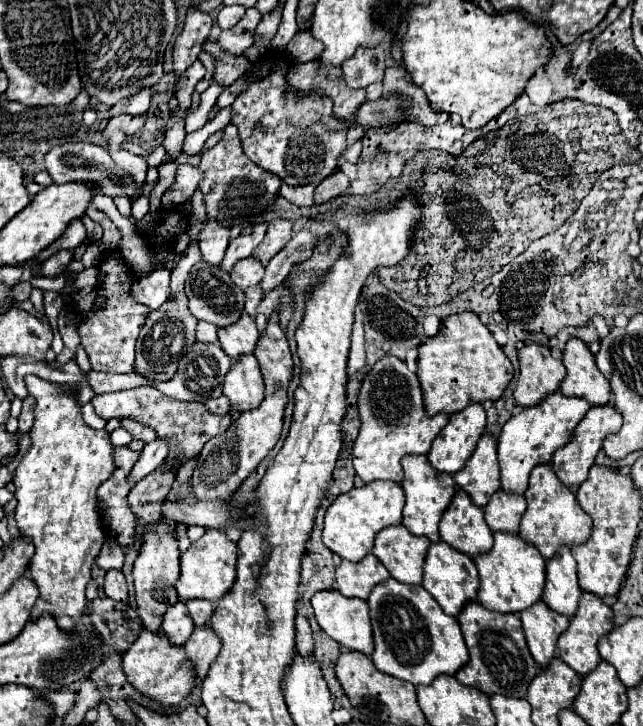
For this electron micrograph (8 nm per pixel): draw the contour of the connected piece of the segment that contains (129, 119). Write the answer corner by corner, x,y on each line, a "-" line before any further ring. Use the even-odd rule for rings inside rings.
119,114
115,118
109,120
107,128
103,130
105,136
111,136
115,130
123,130
125,134
135,134
147,120
147,114
139,114
139,116
131,116
131,114

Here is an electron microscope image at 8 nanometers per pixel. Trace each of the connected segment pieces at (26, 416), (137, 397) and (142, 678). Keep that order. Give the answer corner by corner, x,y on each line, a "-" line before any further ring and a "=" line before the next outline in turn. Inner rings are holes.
27,396
23,400
23,412
19,416
19,430
17,430
21,434
27,434
33,426
33,404
35,404
35,400
31,396
=
139,386
133,390
111,392
111,394
97,394
91,400
91,404
95,406
95,412
105,420
129,416
129,418
141,420
143,424
151,426
161,438
165,438
169,442
167,460
181,458
181,462
199,454
207,440
225,432
233,422
229,414
223,414
223,416
211,414
211,412
207,412
205,404
201,404
201,402
179,402
179,400
173,400
173,398
165,396
163,392
151,388
151,386
=
143,630
123,654
123,670
137,690
165,706
177,706
195,686
195,672
191,672
191,660
187,660
183,646
171,644
161,632
155,634
151,630

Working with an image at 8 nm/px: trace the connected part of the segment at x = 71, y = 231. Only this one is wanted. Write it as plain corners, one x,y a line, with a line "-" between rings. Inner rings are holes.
79,218
79,220
73,220
73,222
67,226
65,234
63,234
59,240
55,240
49,248
45,248
37,258
43,262
43,260
47,260
53,252
73,250
73,248
77,248
85,238
87,238
87,232
85,232
85,226
83,226
81,218

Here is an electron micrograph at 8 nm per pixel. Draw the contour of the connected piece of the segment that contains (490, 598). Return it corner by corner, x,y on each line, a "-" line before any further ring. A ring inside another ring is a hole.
493,534
495,544
491,552
477,556
473,562
479,570
479,596
477,602
489,608
491,612
503,614
519,614
541,600
545,588
545,560
539,556
535,546
523,544
523,540
515,534

